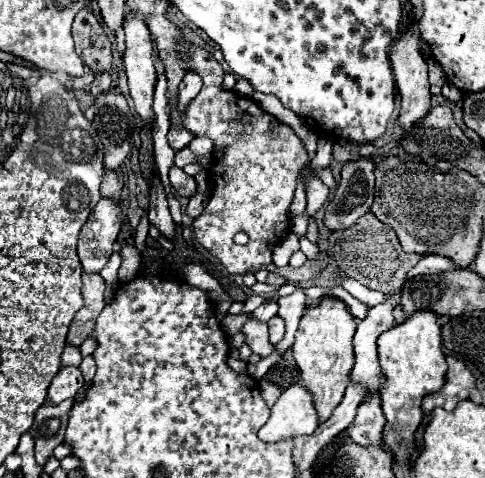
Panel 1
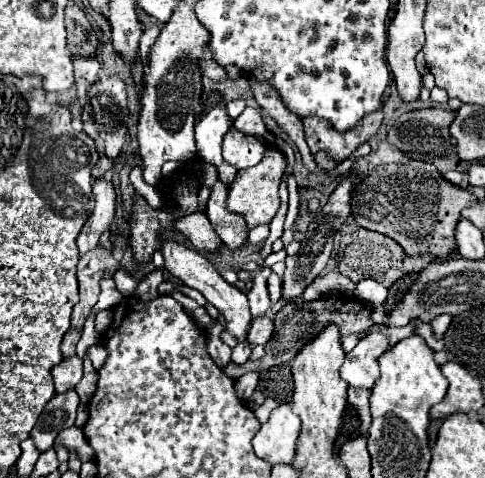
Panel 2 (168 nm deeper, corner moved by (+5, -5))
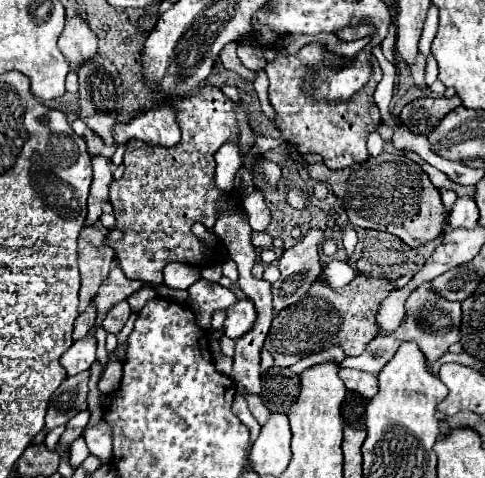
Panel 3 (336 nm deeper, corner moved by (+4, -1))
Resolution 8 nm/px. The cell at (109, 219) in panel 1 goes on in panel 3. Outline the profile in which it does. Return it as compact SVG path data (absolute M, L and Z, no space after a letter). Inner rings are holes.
M102 155L92 157L92 169L94 169L94 181L88 197L88 217L86 217L86 227L92 227L100 215L102 215L102 205L108 201L110 193L110 183L112 183L112 169L110 161L104 159Z

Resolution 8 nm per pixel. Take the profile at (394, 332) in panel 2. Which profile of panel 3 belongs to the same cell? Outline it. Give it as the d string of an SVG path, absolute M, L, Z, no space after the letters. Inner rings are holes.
M424 283L420 285L412 295L424 295L424 305L416 305L416 303L408 303L406 305L406 315L404 321L400 323L400 327L384 337L376 337L370 341L368 351L372 353L396 353L398 345L402 341L416 341L420 351L424 351L428 363L436 361L438 357L442 357L446 353L446 349L456 343L460 337L460 303L452 303L452 301L444 301L442 297L436 297L436 293L430 293L430 285Z

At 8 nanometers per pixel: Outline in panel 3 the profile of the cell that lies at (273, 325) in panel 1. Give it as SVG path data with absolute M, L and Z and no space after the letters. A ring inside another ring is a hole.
M242 299L232 309L226 309L226 321L224 321L224 335L238 339L246 335L254 323L256 323L256 307L250 299Z

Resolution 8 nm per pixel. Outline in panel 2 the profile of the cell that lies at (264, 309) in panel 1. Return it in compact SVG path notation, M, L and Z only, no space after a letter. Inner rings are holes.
M263 267L259 271L255 271L253 275L253 287L249 289L247 297L249 297L249 309L253 317L259 315L267 315L269 311L269 293L267 293L267 277L271 275L269 267Z

